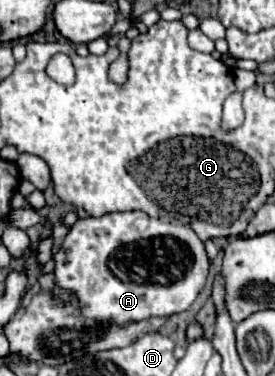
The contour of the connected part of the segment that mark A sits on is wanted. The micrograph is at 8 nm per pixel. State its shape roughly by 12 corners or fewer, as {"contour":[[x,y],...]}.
{"contour":[[78,218],[52,256],[84,318],[188,310],[210,268],[192,228]]}

